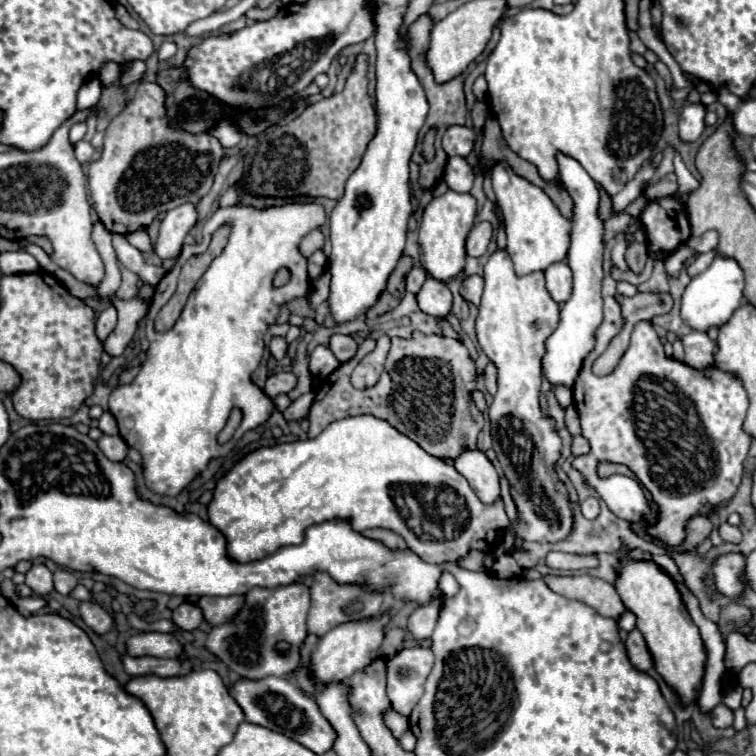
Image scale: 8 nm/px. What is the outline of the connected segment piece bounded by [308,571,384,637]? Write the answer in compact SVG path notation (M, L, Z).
M324 571L314 575L310 595L312 595L312 605L308 611L308 631L316 633L318 637L326 635L332 627L336 627L340 623L376 615L380 611L382 599L384 599L384 593L380 593L380 591L364 591L364 587L340 587L340 583L332 583L332 577L324 575Z

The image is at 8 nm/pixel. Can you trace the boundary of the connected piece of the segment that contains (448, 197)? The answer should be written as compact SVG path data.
M448 191L442 197L432 199L422 215L422 223L418 229L418 243L420 243L420 261L422 267L434 277L434 279L452 279L456 277L466 259L466 235L474 225L476 217L476 199L470 193L456 193Z

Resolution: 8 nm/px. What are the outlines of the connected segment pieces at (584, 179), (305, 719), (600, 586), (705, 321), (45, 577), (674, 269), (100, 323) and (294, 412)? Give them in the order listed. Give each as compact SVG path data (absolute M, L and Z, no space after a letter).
M558 155L560 181L566 187L568 195L574 201L574 219L572 219L572 243L568 249L568 265L574 273L574 291L572 297L562 305L560 325L546 341L546 355L542 359L542 373L550 385L572 387L584 357L594 347L594 331L602 323L602 219L598 217L598 185L584 171L584 167L572 157Z
M270 675L264 679L240 677L230 687L230 695L242 707L248 723L262 725L262 727L268 727L282 735L288 735L290 739L294 739L294 741L302 743L304 747L308 747L310 751L314 751L316 755L322 755L324 751L328 751L336 739L334 729L322 717L314 699L308 699L308 695L304 695L304 691L296 683L292 683L284 677L276 677L276 675Z
M548 575L546 585L562 597L590 605L602 617L620 617L626 609L614 585L590 575L574 575L574 577Z
M714 257L710 267L696 275L682 295L682 319L686 325L690 325L696 331L706 331L708 327L724 325L732 313L742 305L744 301L744 271L740 271L740 265L736 259L720 259Z
M34 565L26 573L26 585L34 591L34 595L48 595L50 591L54 591L52 573L48 571L46 565Z
M680 245L680 247L666 259L666 273L672 275L672 277L678 277L678 273L680 273L684 261L686 261L688 257L692 257L692 255L696 255L692 249Z
M108 305L96 319L96 337L104 341L112 333L114 327L116 327L116 309L114 305Z
M311 391L293 401L292 404L282 413L287 421L297 421L305 418L315 399L315 392Z

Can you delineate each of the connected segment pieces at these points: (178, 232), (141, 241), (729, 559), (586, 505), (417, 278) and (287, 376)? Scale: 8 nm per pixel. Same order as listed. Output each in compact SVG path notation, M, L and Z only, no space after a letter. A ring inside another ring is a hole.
M184 203L172 211L166 213L166 217L160 223L160 235L154 245L154 251L160 259L176 257L182 249L184 237L190 233L190 229L198 221L198 209L194 203Z
M140 229L140 231L134 231L134 233L128 233L126 239L128 239L128 243L132 243L132 245L134 245L136 249L140 249L140 251L152 251L152 241L150 241L146 229Z
M742 555L718 557L716 565L712 567L712 573L714 573L716 587L720 593L724 593L728 597L742 593L744 583L740 581L740 575L744 575L744 563L746 563L746 557L742 557Z
M588 497L584 503L582 503L582 515L586 519L596 519L600 513L600 505L598 505L598 499L596 497Z
M412 267L412 271L406 275L406 289L410 293L418 293L422 283L426 281L426 273L422 267Z
M282 371L282 373L276 373L276 375L268 377L264 391L266 391L266 395L270 399L274 399L280 393L290 393L296 387L296 383L298 383L298 379L296 379L296 375L292 371L288 371L288 373Z

